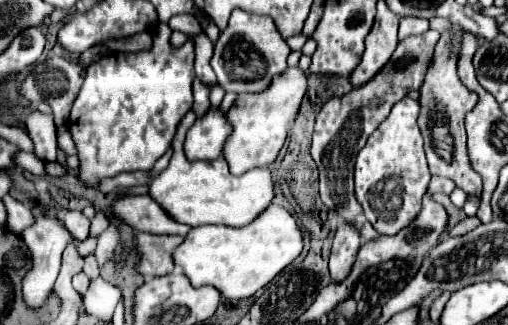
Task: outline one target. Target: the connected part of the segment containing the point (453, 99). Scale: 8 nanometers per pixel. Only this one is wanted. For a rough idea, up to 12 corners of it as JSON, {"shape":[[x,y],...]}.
{"shape":[[461,25],[441,33],[419,89],[433,175],[481,197],[463,119],[477,103],[457,73]]}

